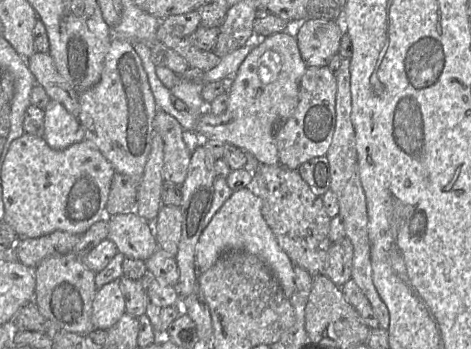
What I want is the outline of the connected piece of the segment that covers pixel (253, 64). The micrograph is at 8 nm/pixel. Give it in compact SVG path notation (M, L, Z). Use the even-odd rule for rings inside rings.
M287 32L267 36L247 55L232 78L226 111L221 115L202 113L195 132L203 140L215 139L238 147L255 163L279 164L275 131L298 104L300 81L306 68L295 37Z

